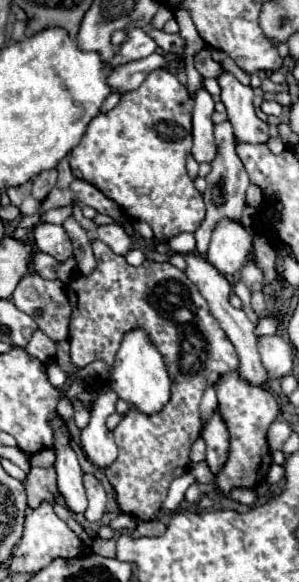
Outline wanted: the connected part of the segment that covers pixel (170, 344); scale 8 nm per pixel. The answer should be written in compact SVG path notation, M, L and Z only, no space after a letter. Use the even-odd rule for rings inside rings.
M101 240L91 242L97 266L89 276L75 276L67 286L67 296L71 304L71 324L69 324L69 358L83 370L95 360L103 360L109 370L115 360L115 354L121 346L123 336L129 330L145 330L149 340L161 352L169 378L171 378L171 400L167 406L153 416L139 414L135 408L129 408L127 416L119 422L113 430L115 442L119 446L119 456L113 466L107 468L107 478L117 492L117 502L121 512L137 516L139 520L153 520L155 514L161 510L161 504L167 496L169 484L183 476L189 470L189 450L191 444L201 436L201 420L199 420L199 402L203 392L217 382L223 374L237 370L237 352L235 346L229 342L227 334L221 330L219 322L209 312L209 306L201 292L189 282L175 282L175 266L169 262L143 262L141 266L131 266L123 256L111 252L107 244Z

